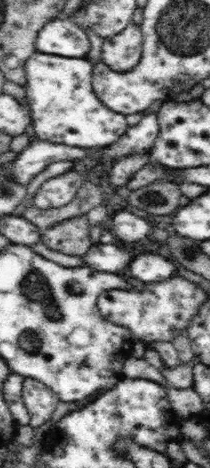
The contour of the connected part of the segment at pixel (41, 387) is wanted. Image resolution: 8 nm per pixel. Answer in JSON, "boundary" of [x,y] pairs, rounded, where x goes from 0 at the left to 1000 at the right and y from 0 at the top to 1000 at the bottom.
{"boundary":[[[148,808],[110,812],[105,850],[133,876],[138,908],[152,915],[233,902],[286,859],[286,853],[229,823]]]}

